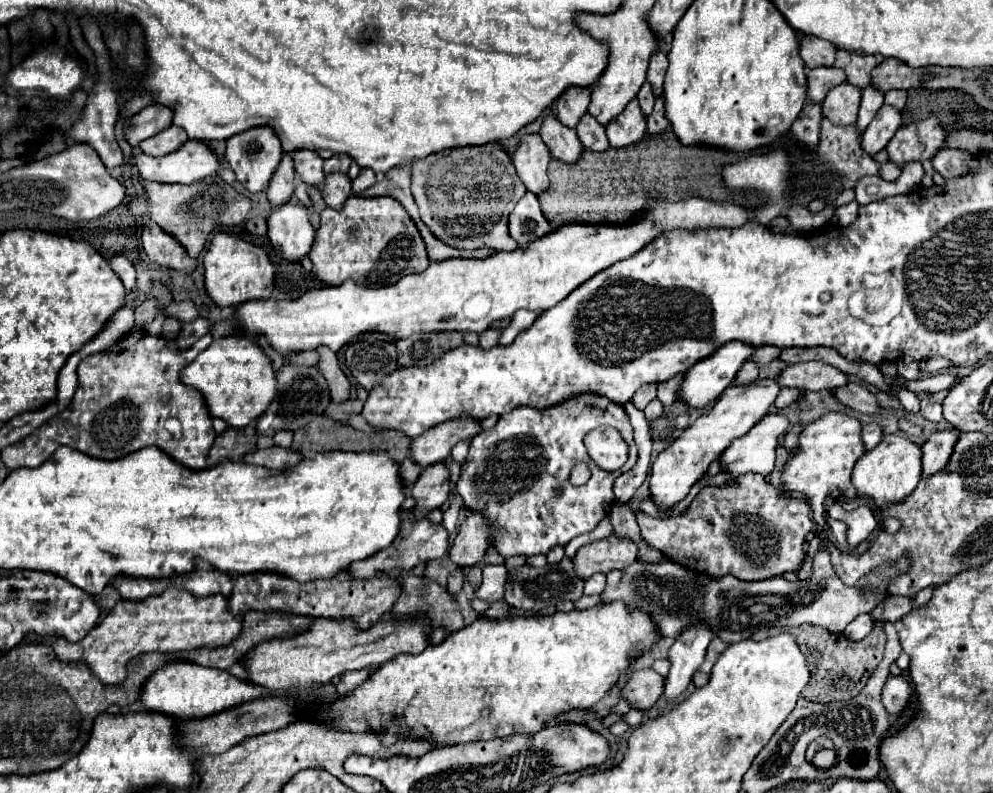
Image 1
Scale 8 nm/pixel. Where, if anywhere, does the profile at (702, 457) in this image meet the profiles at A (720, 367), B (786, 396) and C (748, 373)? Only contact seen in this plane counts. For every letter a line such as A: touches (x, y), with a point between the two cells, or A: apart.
A: touches (722, 392)
B: touches (776, 396)
C: touches (744, 384)

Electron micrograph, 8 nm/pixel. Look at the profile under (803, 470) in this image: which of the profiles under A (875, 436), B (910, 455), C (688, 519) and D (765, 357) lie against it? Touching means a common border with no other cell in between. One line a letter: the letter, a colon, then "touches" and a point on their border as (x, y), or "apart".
A: touches (861, 439)
B: touches (852, 472)
C: touches (808, 503)
D: apart

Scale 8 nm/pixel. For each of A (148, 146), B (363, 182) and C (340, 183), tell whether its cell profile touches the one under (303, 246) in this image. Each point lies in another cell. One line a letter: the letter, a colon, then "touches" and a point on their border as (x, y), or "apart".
A: apart
B: apart
C: apart

